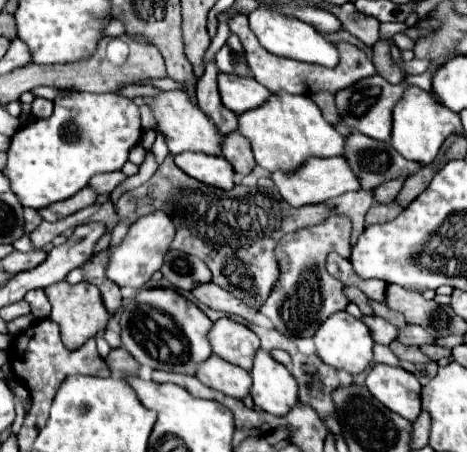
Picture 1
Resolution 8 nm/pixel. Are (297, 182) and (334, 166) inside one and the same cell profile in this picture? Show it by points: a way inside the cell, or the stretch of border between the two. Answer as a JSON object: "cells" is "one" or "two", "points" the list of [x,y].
{"cells":"one","points":[[308,185]]}

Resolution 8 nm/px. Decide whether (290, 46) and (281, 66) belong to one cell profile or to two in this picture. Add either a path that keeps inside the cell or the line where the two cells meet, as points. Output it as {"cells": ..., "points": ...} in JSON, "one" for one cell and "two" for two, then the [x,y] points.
{"cells":"two","points":[[254,32],[262,47],[274,55],[289,57],[304,63],[315,63],[325,67]]}

